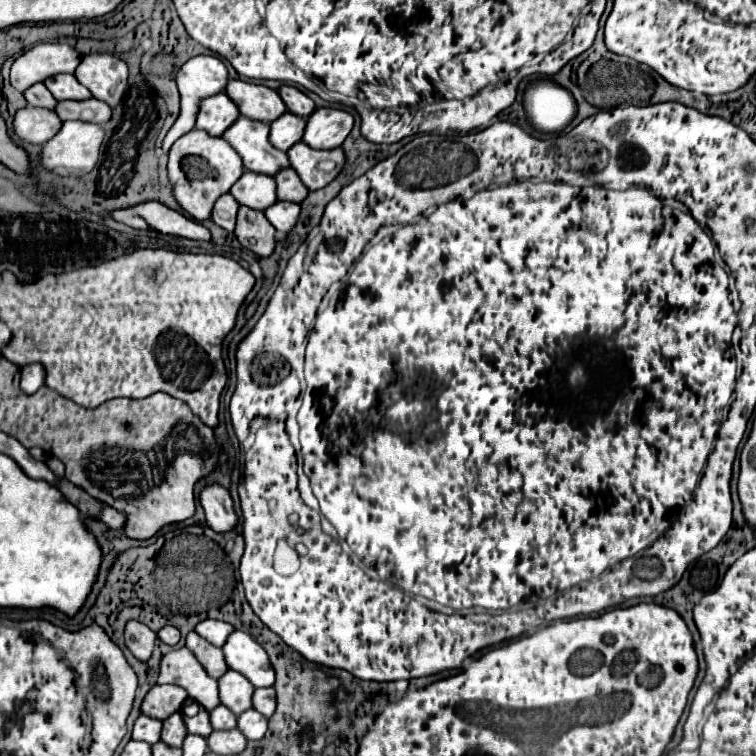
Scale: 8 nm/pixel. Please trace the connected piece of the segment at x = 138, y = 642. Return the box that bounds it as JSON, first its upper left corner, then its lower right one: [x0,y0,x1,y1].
[125,620,155,662]

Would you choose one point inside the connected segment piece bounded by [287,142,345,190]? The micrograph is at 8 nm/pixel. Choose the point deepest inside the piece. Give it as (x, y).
(305, 160)

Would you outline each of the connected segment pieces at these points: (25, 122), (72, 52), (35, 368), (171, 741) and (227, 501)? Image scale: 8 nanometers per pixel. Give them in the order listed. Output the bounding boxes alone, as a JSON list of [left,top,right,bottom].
[[15,108,63,144],[11,44,81,92],[20,364,45,395],[161,712,187,748],[201,484,239,532]]

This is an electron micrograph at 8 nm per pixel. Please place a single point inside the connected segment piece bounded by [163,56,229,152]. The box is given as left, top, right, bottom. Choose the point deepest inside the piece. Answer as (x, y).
(202, 76)

